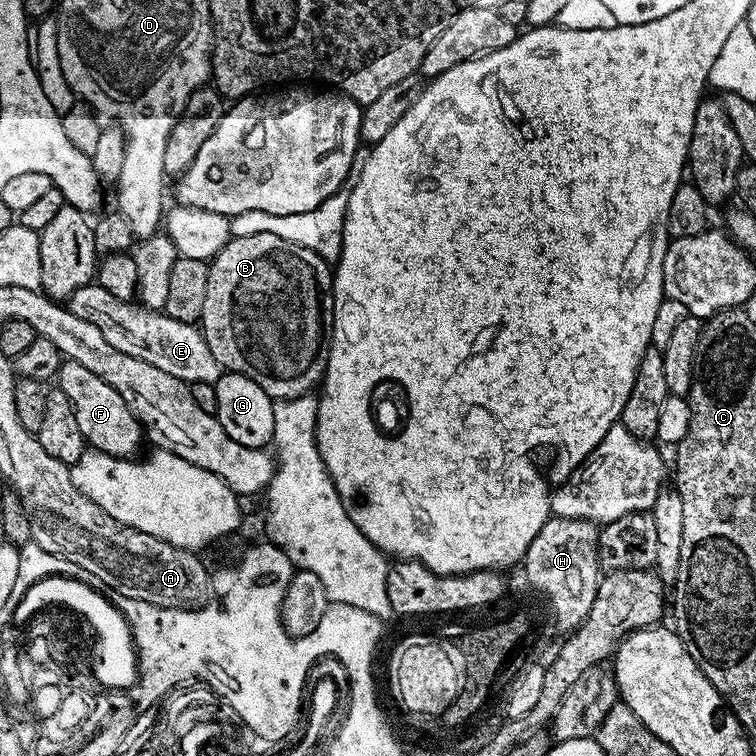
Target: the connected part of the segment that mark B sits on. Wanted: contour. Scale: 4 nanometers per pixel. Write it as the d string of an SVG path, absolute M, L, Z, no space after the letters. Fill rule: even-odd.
M278 234L233 235L208 264L206 302L202 302L198 321L221 369L241 372L246 378L258 382L273 401L309 395L324 375L326 337L330 332L326 309L332 299L333 275L329 261L306 246L278 238Z

